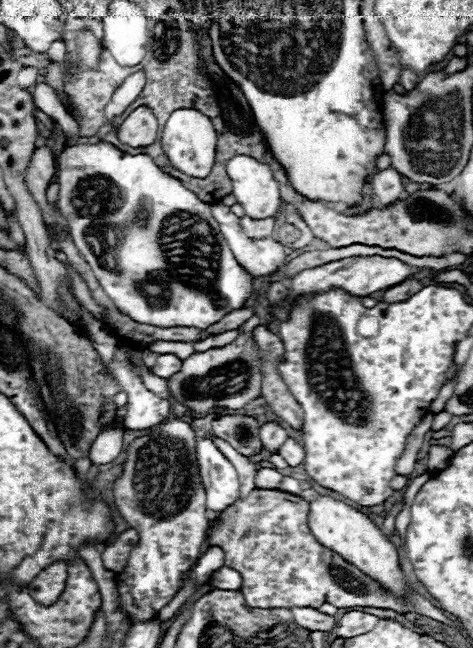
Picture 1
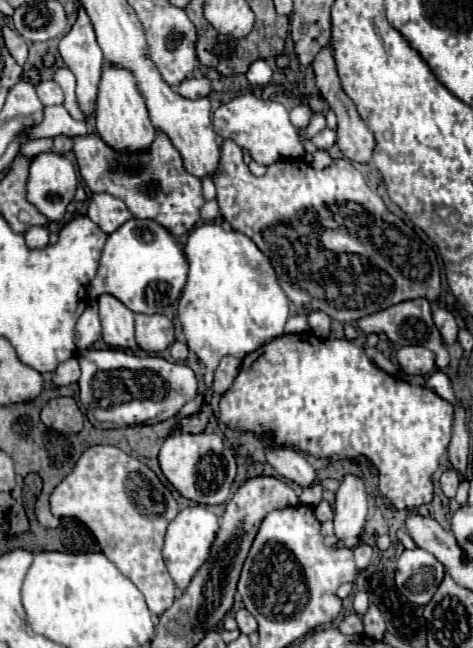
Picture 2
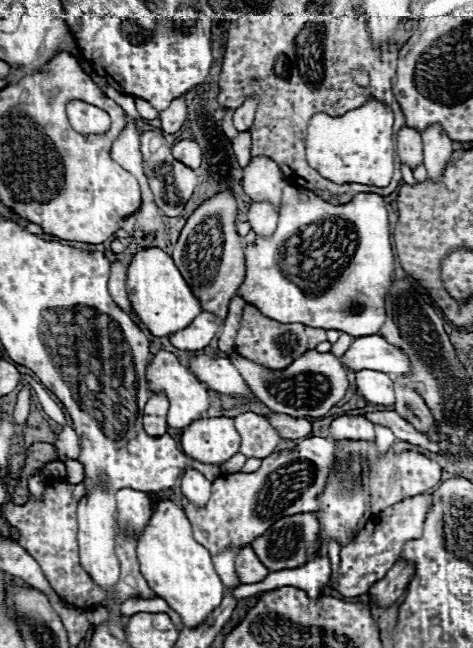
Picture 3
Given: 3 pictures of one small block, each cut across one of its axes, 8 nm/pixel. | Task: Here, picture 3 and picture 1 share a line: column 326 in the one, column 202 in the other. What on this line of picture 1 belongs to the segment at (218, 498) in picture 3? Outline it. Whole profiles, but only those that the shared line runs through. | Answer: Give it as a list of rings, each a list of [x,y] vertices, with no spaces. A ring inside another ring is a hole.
[[[210,438],[198,440],[196,456],[206,486],[206,508],[218,514],[238,500],[238,472]]]

